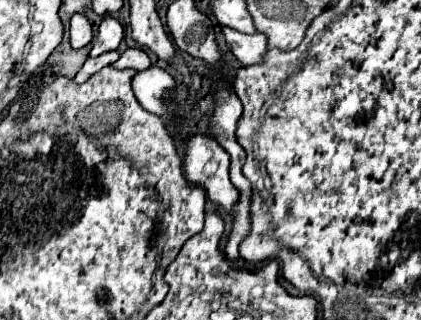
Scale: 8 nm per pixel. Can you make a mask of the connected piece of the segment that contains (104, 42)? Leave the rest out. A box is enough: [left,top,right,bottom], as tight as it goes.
[90,16,124,58]

